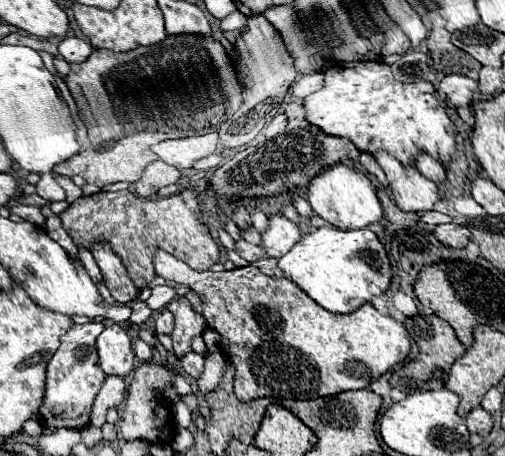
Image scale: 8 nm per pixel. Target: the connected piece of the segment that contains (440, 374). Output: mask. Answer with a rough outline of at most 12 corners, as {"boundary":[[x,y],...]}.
{"boundary":[[415,315],[405,329],[419,357],[391,373],[403,393],[441,389],[465,353],[453,327]]}

